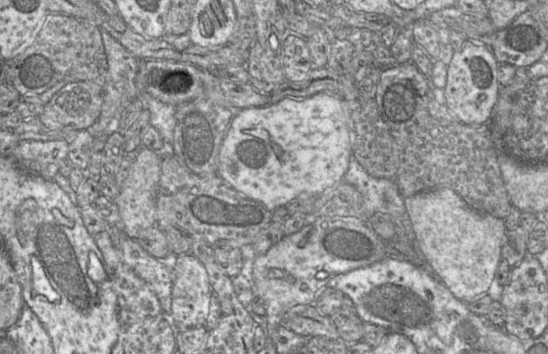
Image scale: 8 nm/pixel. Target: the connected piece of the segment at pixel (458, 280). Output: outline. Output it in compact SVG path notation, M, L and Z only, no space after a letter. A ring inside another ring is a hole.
M438 187L419 192L404 199L404 206L411 221L419 249L437 279L451 293L467 305L473 299L488 293L502 260L502 245L507 229L504 219L472 209L454 190Z

